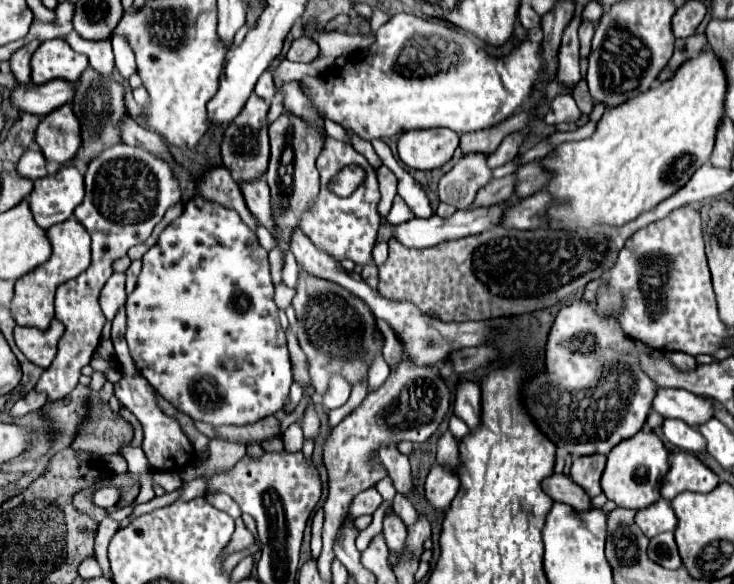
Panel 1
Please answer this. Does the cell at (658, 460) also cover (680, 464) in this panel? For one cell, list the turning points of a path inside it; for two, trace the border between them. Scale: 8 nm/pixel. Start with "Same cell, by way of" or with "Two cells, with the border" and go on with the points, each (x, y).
Two cells, with the border (662, 497), (661, 486), (670, 468), (670, 453)

